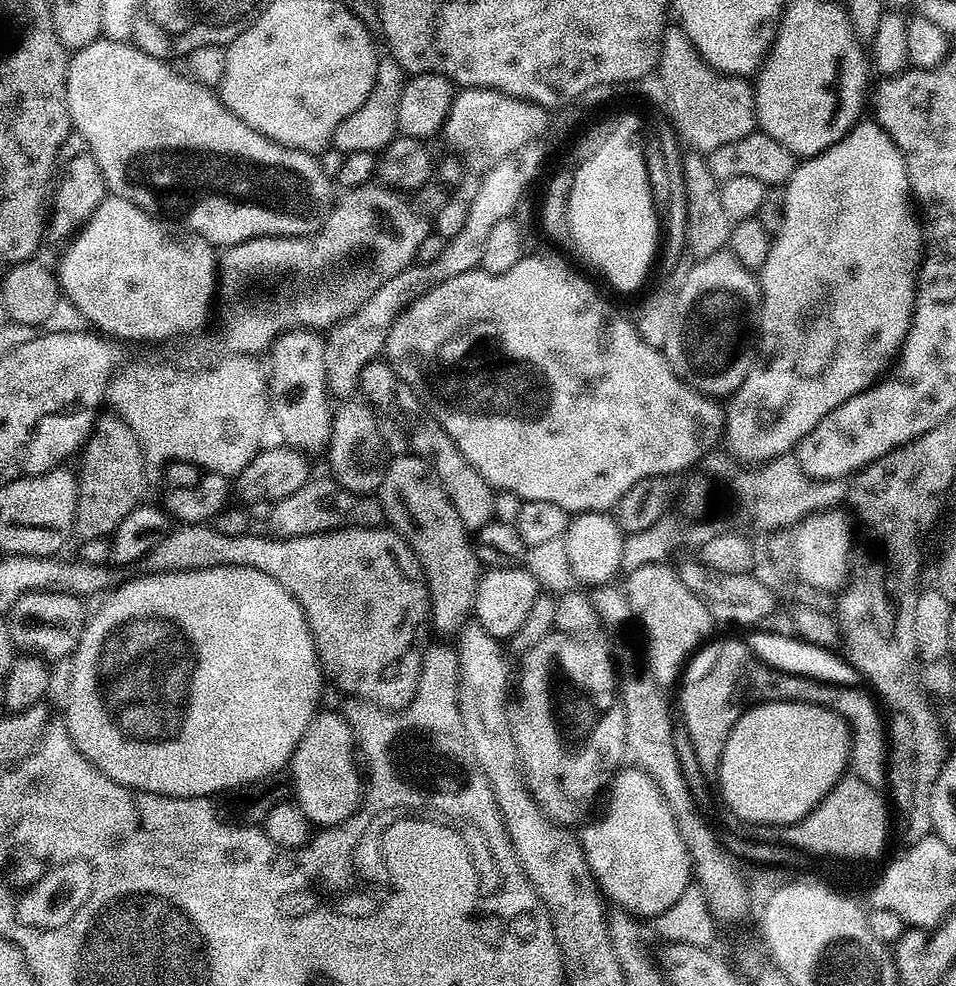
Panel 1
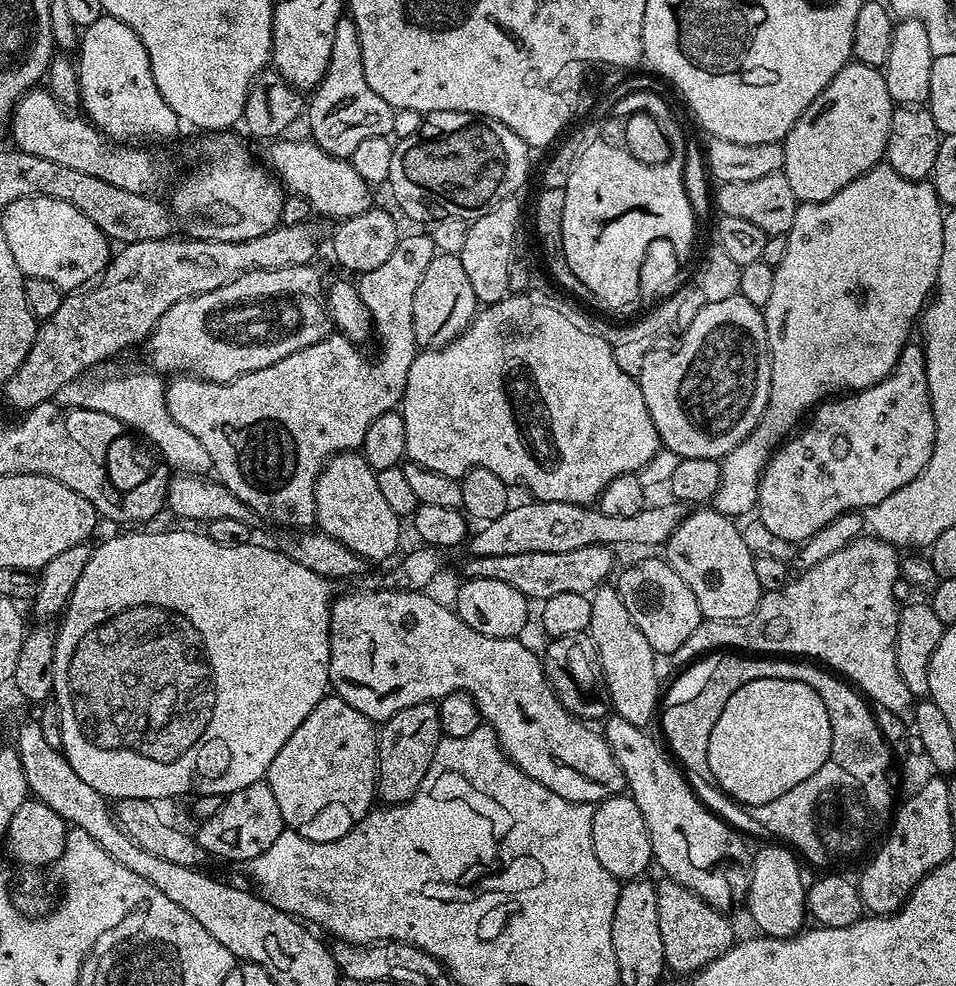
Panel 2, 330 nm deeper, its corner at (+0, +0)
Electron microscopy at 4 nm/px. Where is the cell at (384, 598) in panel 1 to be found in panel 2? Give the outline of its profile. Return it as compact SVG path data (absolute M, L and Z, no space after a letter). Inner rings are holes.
M379 588L378 590L348 592L345 596L337 595L333 599L332 613L330 614L330 666L328 667L328 682L331 691L335 695L342 697L350 706L354 706L354 710L358 710L358 714L362 714L365 718L373 722L388 720L394 714L398 714L398 710L406 710L410 706L439 702L446 694L466 692L469 696L472 696L477 710L480 711L481 721L487 727L494 730L496 741L500 743L501 750L526 775L534 778L534 782L542 782L542 786L554 790L554 794L562 794L562 798L566 798L570 802L582 802L583 804L591 804L593 806L611 796L621 795L625 791L626 781L618 762L614 758L614 754L610 750L610 746L604 741L603 735L597 729L596 732L592 729L595 727L589 726L580 717L574 716L571 712L564 709L562 702L556 696L555 692L553 692L552 685L548 682L548 675L544 672L541 657L537 653L535 656L523 644L523 639L520 638L477 636L474 630L470 630L470 626L466 626L466 622L462 622L462 618L455 610L449 607L449 605L447 608L446 605L439 604L434 597L427 596L428 594L424 590L409 592L399 588Z

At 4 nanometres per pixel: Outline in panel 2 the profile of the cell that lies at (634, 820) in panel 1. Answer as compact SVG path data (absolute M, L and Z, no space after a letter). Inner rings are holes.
M627 794L611 796L600 801L594 807L592 819L592 837L594 838L594 854L598 854L598 862L610 870L610 874L621 882L634 880L645 875L644 872L653 863L654 857L650 838L646 830L646 822L642 818L642 810L632 797Z

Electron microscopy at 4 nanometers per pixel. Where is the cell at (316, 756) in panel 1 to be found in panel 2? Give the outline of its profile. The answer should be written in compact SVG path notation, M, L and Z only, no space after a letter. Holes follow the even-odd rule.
M325 694L306 714L306 722L286 738L286 746L278 750L266 783L282 810L285 825L304 826L323 808L331 804L353 804L356 808L368 810L373 807L376 794L376 742L377 729L354 706L347 704L342 697Z

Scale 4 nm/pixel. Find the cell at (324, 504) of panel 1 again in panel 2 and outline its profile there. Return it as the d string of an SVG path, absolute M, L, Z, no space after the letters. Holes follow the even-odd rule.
M602 544L561 552L469 555L467 559L468 565L465 566L463 574L467 579L494 578L494 582L506 582L506 586L514 586L514 590L518 590L532 602L549 600L554 598L554 594L588 596L609 579L608 575L613 575L612 568L614 569L613 549Z

